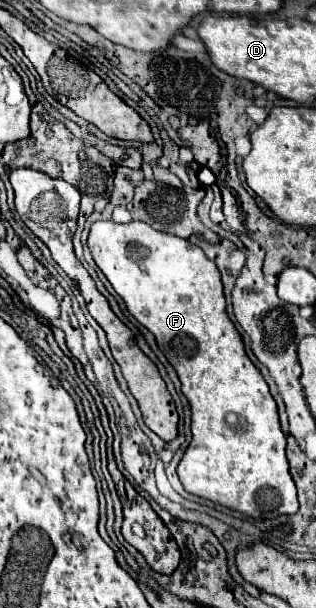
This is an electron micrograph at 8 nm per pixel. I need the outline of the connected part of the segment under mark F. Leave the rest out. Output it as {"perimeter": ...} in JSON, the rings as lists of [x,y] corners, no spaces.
{"perimeter":[[[94,222],[88,236],[88,248],[96,266],[124,300],[128,312],[156,336],[158,348],[174,366],[182,382],[182,394],[190,402],[192,442],[178,464],[178,478],[184,490],[250,518],[294,514],[298,510],[298,498],[294,480],[288,472],[286,436],[280,430],[276,402],[270,396],[266,380],[246,356],[244,342],[226,314],[222,280],[216,264],[206,258],[202,248],[184,238],[158,232],[146,222]]]}

